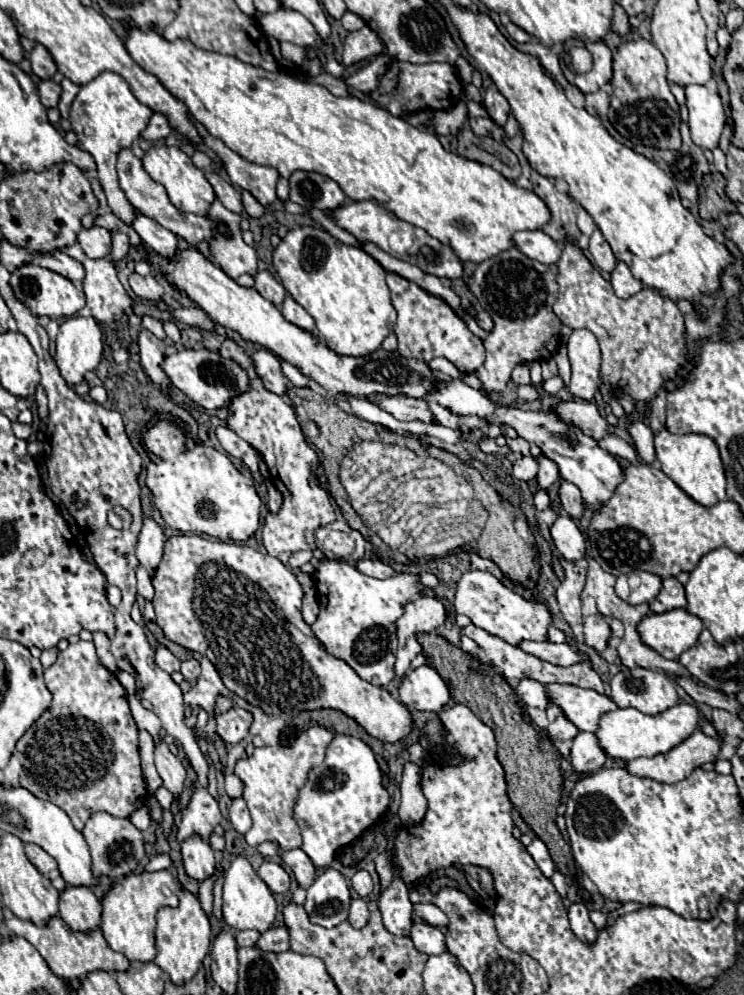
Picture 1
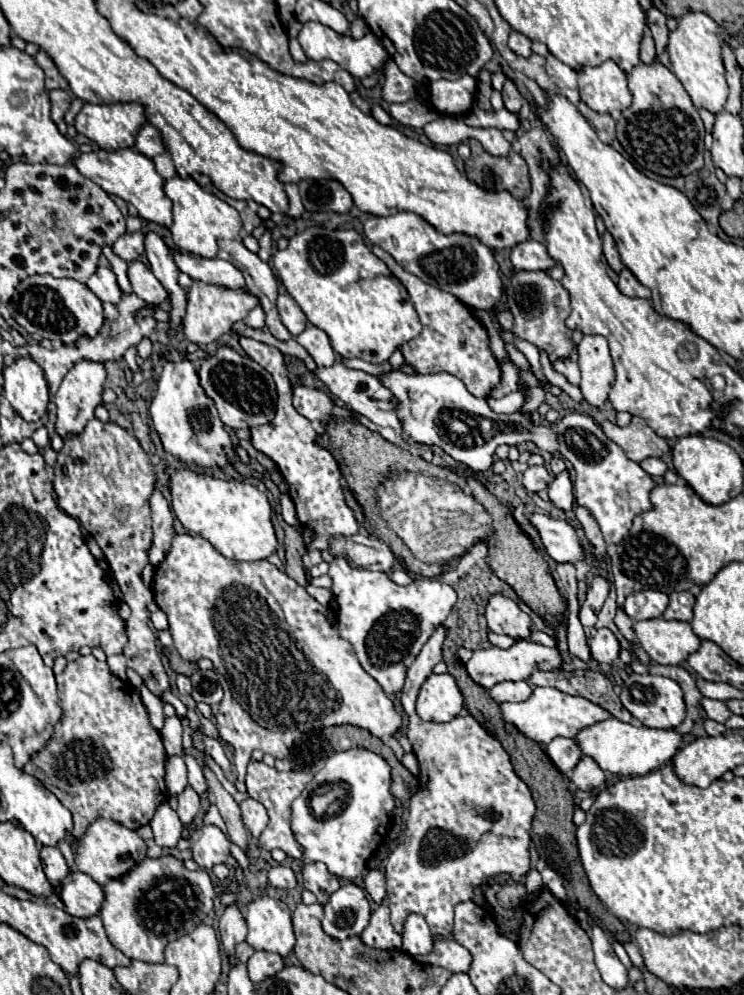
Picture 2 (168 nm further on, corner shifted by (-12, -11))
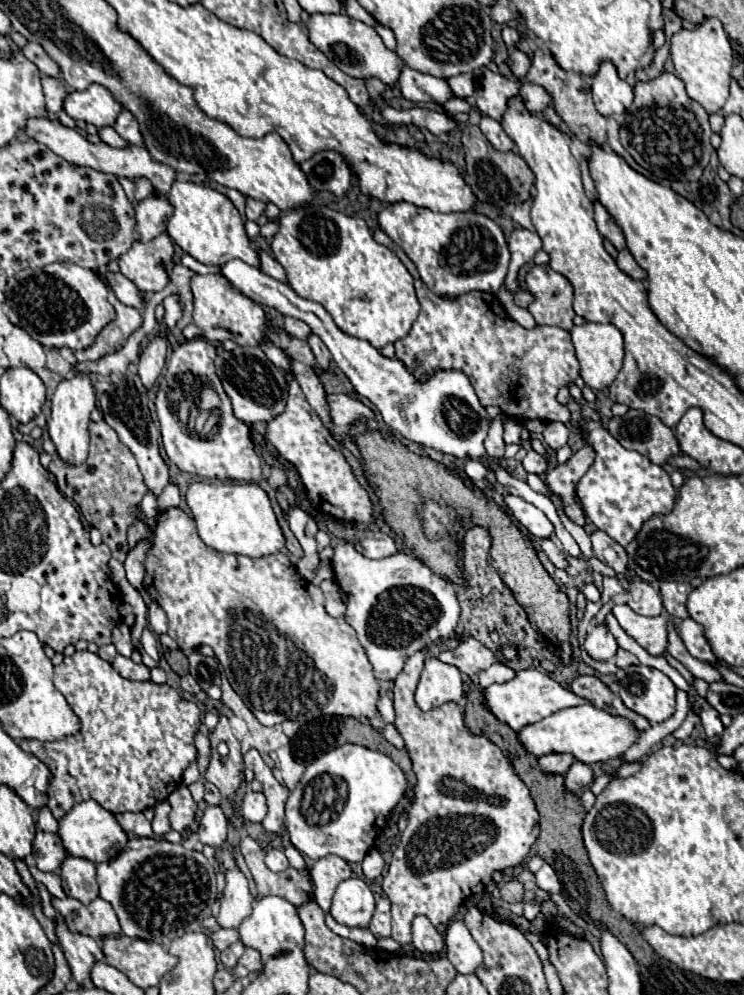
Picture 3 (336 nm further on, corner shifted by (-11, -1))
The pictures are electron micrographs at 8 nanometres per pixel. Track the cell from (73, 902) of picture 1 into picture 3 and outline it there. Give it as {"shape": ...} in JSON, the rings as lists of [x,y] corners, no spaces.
{"shape":[[[68,856],[60,866],[60,876],[66,896],[80,900],[82,904],[90,904],[98,896],[96,866],[92,862]]]}

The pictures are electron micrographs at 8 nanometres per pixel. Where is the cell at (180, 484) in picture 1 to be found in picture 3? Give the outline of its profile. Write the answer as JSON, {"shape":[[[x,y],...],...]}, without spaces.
{"shape":[[[192,482],[186,490],[186,504],[206,546],[218,552],[244,554],[250,558],[268,556],[284,548],[284,536],[274,516],[268,494],[254,482]]]}

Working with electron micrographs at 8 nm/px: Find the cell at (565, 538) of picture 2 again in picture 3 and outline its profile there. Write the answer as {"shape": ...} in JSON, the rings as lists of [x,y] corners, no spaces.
{"shape":[[[508,494],[506,496],[506,504],[512,510],[512,514],[518,518],[518,522],[522,526],[526,526],[536,538],[550,538],[554,534],[554,524],[546,518],[544,512],[540,512],[534,504]]]}

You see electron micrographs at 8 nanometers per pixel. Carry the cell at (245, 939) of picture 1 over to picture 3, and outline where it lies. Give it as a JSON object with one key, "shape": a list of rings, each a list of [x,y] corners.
{"shape":[[[218,930],[218,932],[214,932],[212,934],[212,944],[214,944],[214,948],[218,948],[218,950],[226,950],[228,946],[232,946],[232,944],[236,944],[240,940],[240,934],[238,934],[238,930]]]}

